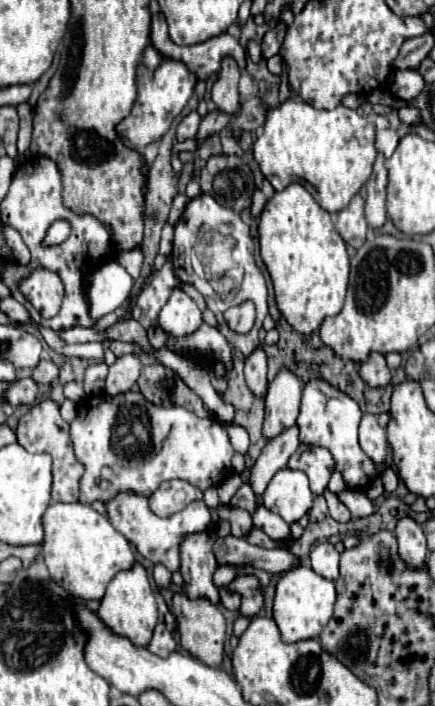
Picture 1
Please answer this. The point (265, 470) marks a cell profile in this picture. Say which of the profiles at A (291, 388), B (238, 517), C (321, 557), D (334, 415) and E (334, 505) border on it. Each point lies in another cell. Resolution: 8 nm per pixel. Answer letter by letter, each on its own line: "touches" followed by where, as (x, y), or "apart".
A: touches (282, 432)
B: apart
C: apart
D: touches (298, 433)
E: apart

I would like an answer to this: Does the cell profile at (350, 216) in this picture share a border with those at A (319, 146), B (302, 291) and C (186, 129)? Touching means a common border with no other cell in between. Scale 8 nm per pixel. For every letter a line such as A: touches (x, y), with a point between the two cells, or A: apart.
A: touches (347, 203)
B: touches (339, 233)
C: apart

